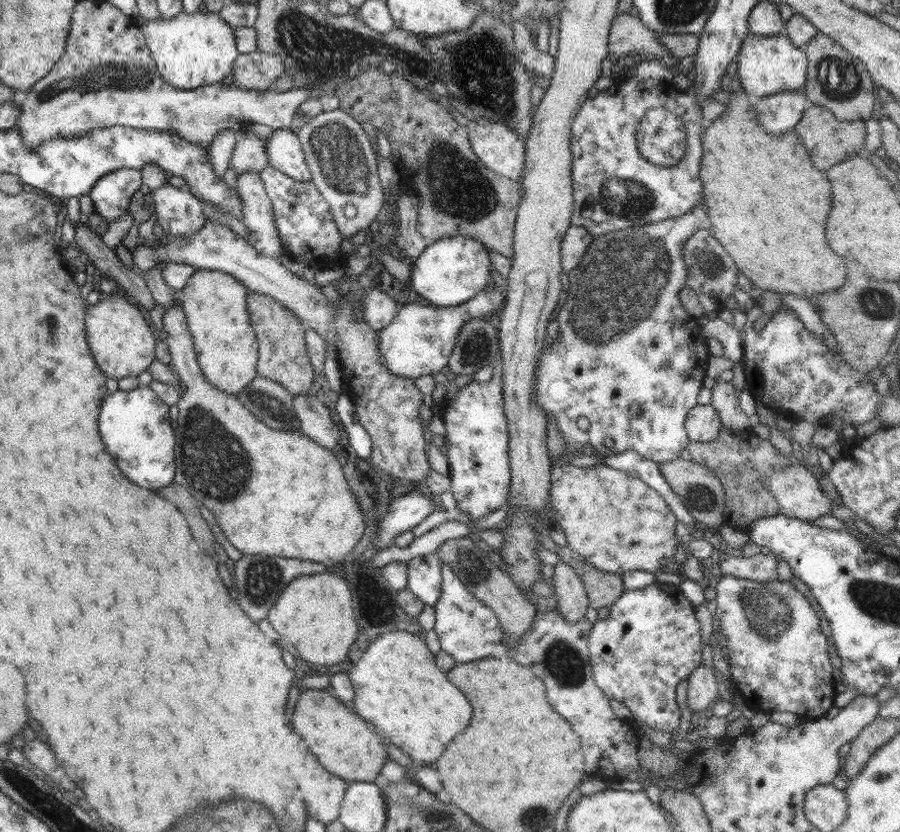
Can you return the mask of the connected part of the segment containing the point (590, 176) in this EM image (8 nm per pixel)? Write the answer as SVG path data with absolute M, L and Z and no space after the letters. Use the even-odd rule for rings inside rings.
M636 76L616 80L594 98L588 97L574 117L571 126L573 213L571 224L582 226L593 236L602 236L614 230L624 230L641 224L654 224L667 218L678 218L703 202L699 170L703 155L701 143L702 110L695 94L670 88L664 81L640 80ZM651 108L666 108L680 117L687 132L687 149L682 160L673 167L659 167L641 157L636 146L636 129L640 119Z

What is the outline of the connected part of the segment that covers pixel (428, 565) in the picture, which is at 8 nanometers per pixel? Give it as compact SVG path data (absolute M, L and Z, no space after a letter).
M435 553L417 556L407 562L407 589L425 605L434 606L439 599L443 576Z

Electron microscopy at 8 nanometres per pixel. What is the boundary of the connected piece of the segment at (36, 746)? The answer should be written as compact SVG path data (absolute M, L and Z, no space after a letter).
M32 740L32 742L26 742L26 746L22 748L26 758L38 766L42 770L43 774L50 776L54 782L58 782L58 786L62 786L68 794L68 790L74 790L74 782L66 776L64 768L56 762L54 758L54 752L44 744L44 742L38 742L38 740Z

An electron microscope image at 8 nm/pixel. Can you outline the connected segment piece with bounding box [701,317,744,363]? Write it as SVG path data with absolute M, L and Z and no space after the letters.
M717 317L716 319L702 321L701 329L705 337L716 338L722 344L726 358L729 358L733 363L742 360L743 339L734 324L729 324Z

